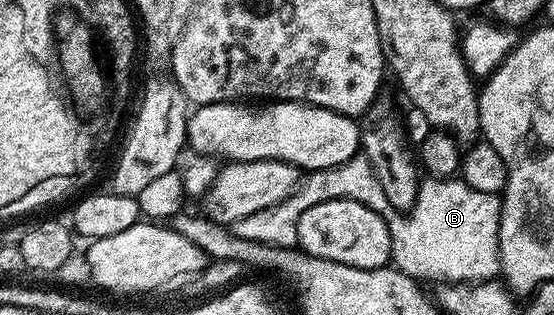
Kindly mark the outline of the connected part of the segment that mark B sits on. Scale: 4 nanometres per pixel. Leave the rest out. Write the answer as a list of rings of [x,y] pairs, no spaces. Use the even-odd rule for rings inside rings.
[[[361,153],[337,167],[308,172],[291,197],[279,201],[279,205],[271,205],[271,209],[259,209],[259,213],[235,221],[231,229],[247,241],[259,241],[272,247],[297,247],[299,217],[303,217],[311,205],[336,199],[359,201],[385,218],[391,233],[392,262],[398,271],[407,273],[412,279],[434,279],[437,285],[488,283],[501,275],[501,199],[497,195],[479,193],[479,189],[471,189],[460,177],[425,177],[420,180],[414,207],[402,213],[388,203],[373,167]]]

